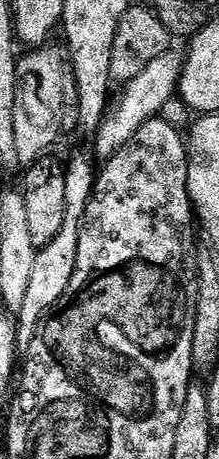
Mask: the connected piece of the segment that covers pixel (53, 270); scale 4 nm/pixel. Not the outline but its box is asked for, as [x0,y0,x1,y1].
[16,154,96,344]

